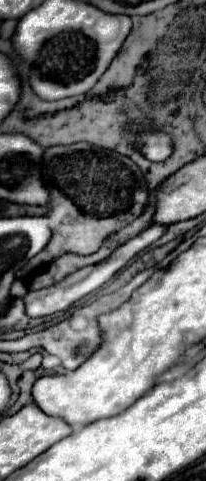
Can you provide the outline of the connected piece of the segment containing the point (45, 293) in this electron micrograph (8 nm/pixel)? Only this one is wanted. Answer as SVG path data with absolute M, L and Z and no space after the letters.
M154 223L154 225L146 227L140 235L136 235L134 239L130 239L128 243L120 245L108 259L100 261L98 265L92 265L92 267L84 267L84 269L80 269L80 271L74 271L72 275L64 277L60 283L54 283L54 285L50 285L50 287L46 287L46 289L26 293L26 295L24 295L26 315L28 315L28 317L46 317L46 315L54 315L54 313L60 313L60 311L70 309L76 301L80 301L82 297L94 293L94 291L100 289L106 281L110 281L134 255L138 255L140 251L144 251L144 249L150 247L152 243L156 243L166 231L168 231L168 225L158 225L158 223Z

